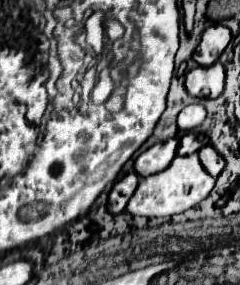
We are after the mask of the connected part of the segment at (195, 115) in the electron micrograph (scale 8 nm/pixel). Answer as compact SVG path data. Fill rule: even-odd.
M200 103L194 105L186 105L180 113L178 113L178 127L182 131L192 131L196 129L202 121L206 119L206 109Z

